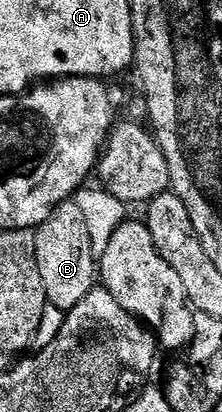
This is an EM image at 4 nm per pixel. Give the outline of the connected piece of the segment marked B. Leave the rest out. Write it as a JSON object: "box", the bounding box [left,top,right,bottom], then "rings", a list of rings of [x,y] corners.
{"box":[37,199,99,311],"rings":[[[73,199],[58,205],[42,225],[38,225],[37,262],[43,275],[43,287],[50,306],[62,311],[82,304],[99,277],[99,261],[95,256],[87,221]]]}

